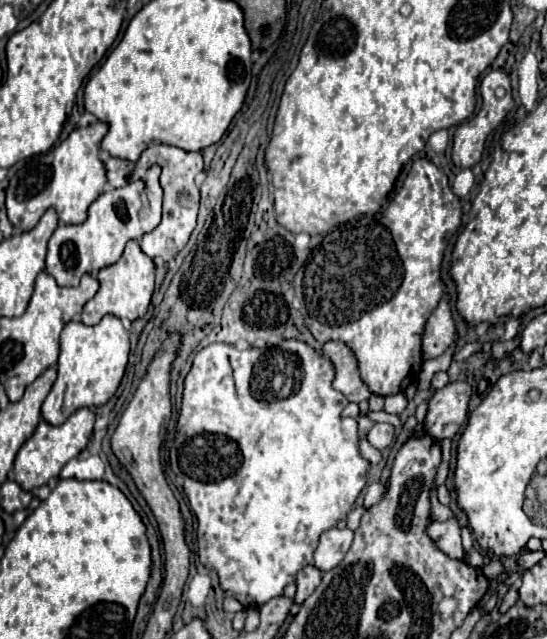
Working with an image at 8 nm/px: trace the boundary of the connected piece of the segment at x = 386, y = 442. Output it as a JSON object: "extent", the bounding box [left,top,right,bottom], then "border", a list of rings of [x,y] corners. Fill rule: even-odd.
{"extent":[368,423,394,451],"border":[[[376,423],[368,433],[368,441],[380,451],[390,447],[394,441],[394,427],[390,423]]]}

